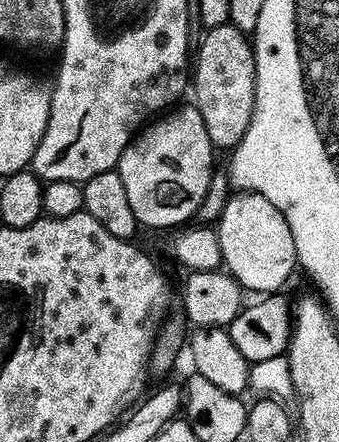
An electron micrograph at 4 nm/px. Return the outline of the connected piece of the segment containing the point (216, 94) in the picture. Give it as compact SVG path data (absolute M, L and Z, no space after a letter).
M232 22L220 24L204 33L201 45L196 45L191 60L191 96L214 149L232 150L247 134L253 104L257 100L257 75L250 37Z

